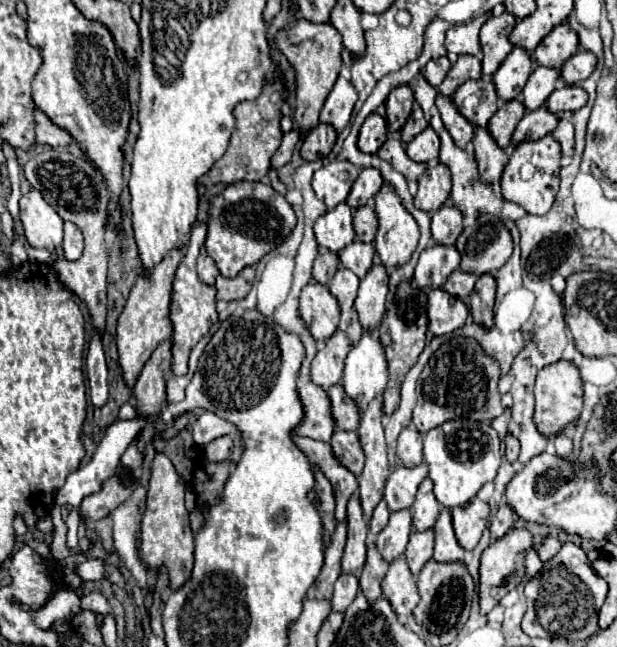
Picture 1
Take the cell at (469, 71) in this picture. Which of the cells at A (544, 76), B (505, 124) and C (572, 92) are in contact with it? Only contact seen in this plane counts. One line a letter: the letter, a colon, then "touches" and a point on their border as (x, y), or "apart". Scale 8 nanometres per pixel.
A: apart
B: apart
C: apart

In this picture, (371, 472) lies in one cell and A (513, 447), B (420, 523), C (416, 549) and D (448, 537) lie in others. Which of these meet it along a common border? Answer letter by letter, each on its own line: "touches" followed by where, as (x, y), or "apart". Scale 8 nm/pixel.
A: apart
B: apart
C: apart
D: apart

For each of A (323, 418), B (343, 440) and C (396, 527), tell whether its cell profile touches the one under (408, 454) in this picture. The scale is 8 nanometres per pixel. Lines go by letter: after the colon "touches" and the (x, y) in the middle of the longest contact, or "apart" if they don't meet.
A: apart
B: apart
C: apart

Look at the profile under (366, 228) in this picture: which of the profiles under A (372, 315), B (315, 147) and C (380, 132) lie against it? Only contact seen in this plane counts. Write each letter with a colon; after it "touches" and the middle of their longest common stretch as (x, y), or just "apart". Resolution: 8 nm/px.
A: apart
B: apart
C: apart

